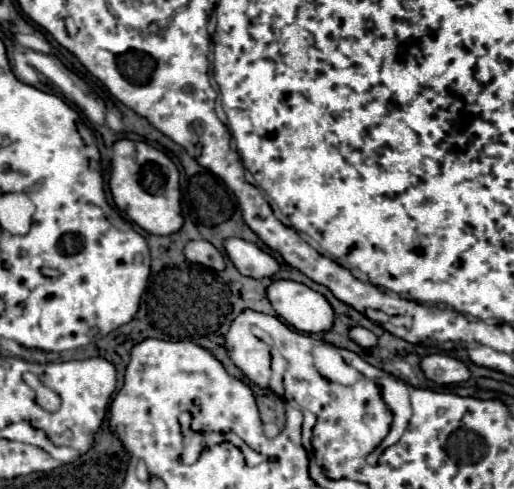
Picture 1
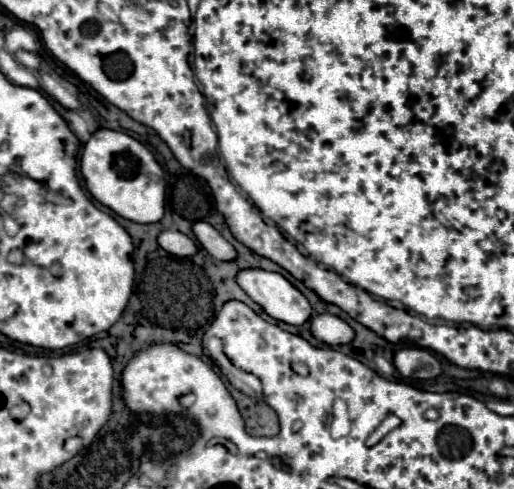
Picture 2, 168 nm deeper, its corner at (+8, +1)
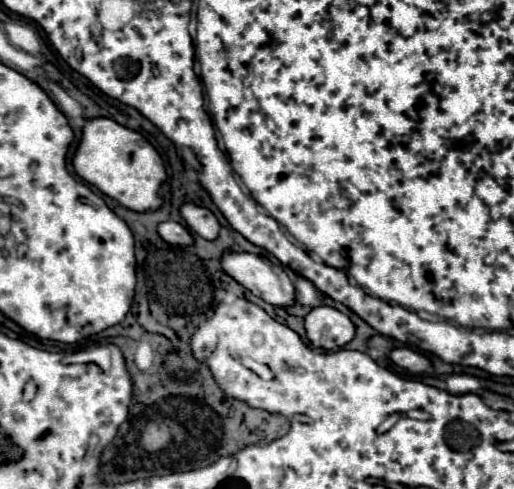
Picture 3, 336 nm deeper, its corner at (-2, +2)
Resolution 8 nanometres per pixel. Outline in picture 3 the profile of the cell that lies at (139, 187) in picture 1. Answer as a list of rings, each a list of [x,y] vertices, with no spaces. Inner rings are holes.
[[[110,118],[86,120],[80,144],[72,158],[72,166],[82,180],[134,212],[152,212],[162,204],[158,196],[158,190],[166,180],[162,158],[138,132],[120,126]]]

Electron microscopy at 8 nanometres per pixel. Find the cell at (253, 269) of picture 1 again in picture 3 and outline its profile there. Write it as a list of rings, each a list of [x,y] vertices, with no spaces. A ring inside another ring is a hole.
[[[184,202],[180,206],[180,216],[186,220],[188,228],[198,236],[206,240],[214,240],[218,236],[218,228],[220,228],[218,220],[208,208],[196,206],[194,202]]]

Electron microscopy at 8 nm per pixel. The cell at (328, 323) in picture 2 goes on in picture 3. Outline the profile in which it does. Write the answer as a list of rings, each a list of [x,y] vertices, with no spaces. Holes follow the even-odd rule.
[[[332,306],[312,308],[304,318],[308,340],[322,350],[338,350],[354,338],[354,324],[346,314]]]

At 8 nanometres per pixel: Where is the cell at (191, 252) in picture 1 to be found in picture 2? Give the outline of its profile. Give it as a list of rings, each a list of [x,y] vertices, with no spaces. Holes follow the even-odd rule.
[[[170,229],[170,231],[160,233],[158,243],[160,243],[160,247],[164,251],[168,251],[168,253],[172,253],[176,257],[192,257],[192,255],[198,253],[196,243],[188,235],[184,235],[180,231],[172,231]]]

